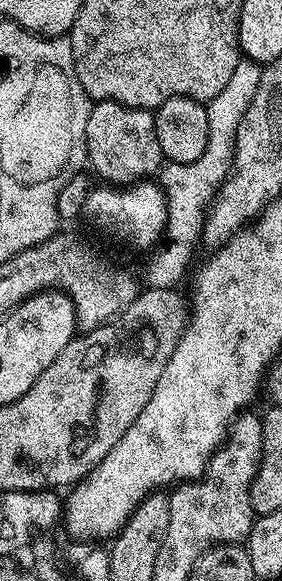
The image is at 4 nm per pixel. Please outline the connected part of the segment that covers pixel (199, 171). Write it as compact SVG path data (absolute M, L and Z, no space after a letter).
M241 58L238 66L234 66L234 74L226 81L226 86L222 86L222 90L218 90L218 94L214 94L214 98L207 101L210 134L206 150L202 150L202 158L189 164L168 162L163 165L163 169L168 172L168 189L164 191L164 199L168 201L168 220L164 223L162 239L151 253L153 256L148 264L148 273L142 276L147 287L158 290L176 288L179 280L184 275L189 275L188 263L192 260L196 243L201 243L209 207L234 168L238 128L242 126L242 118L250 102L254 102L261 71L261 65L255 60Z

